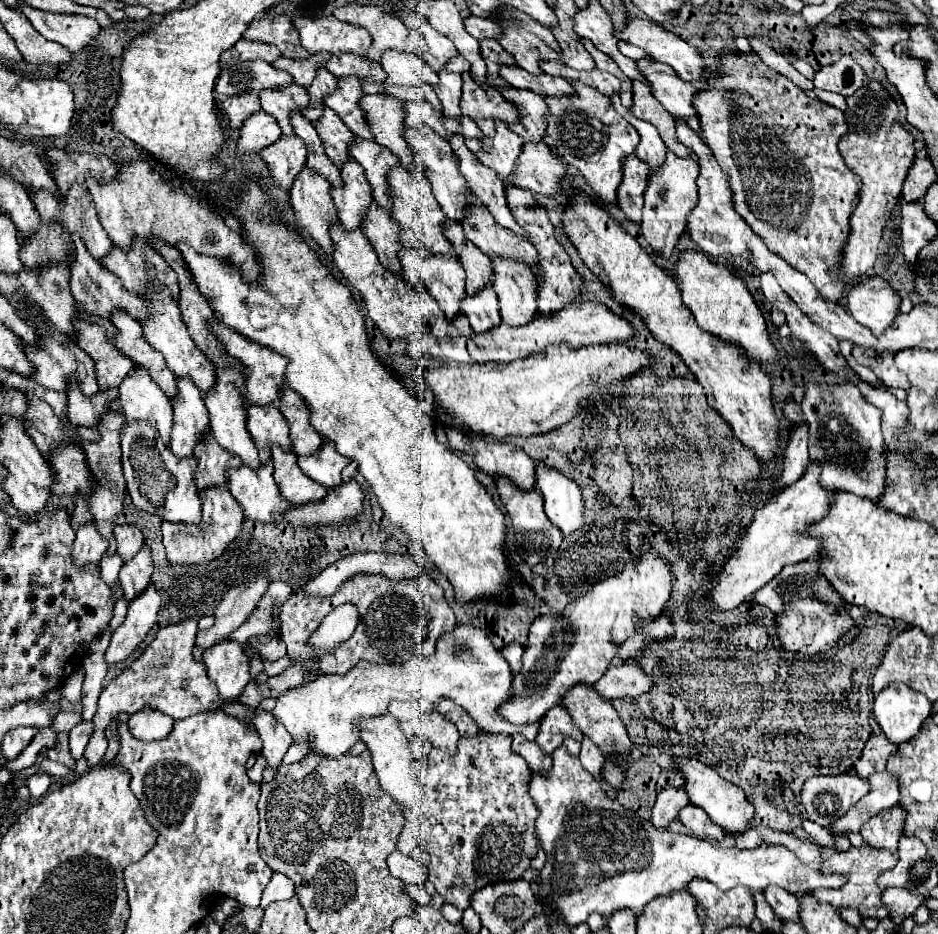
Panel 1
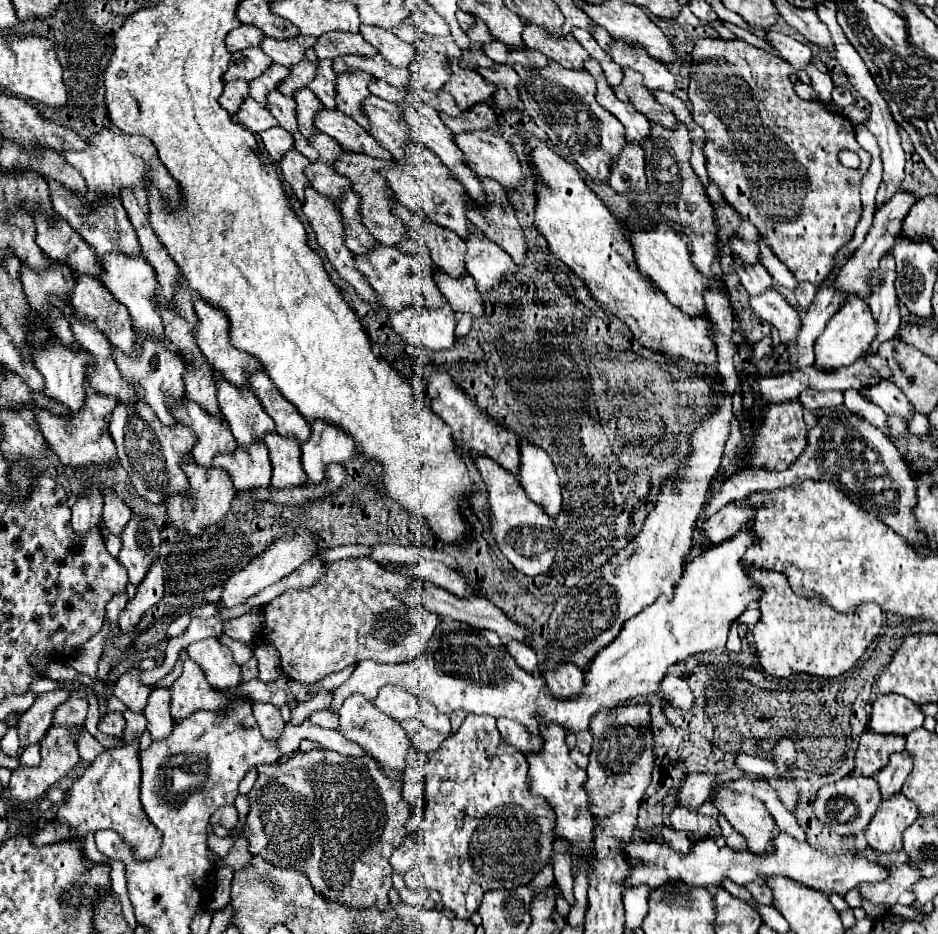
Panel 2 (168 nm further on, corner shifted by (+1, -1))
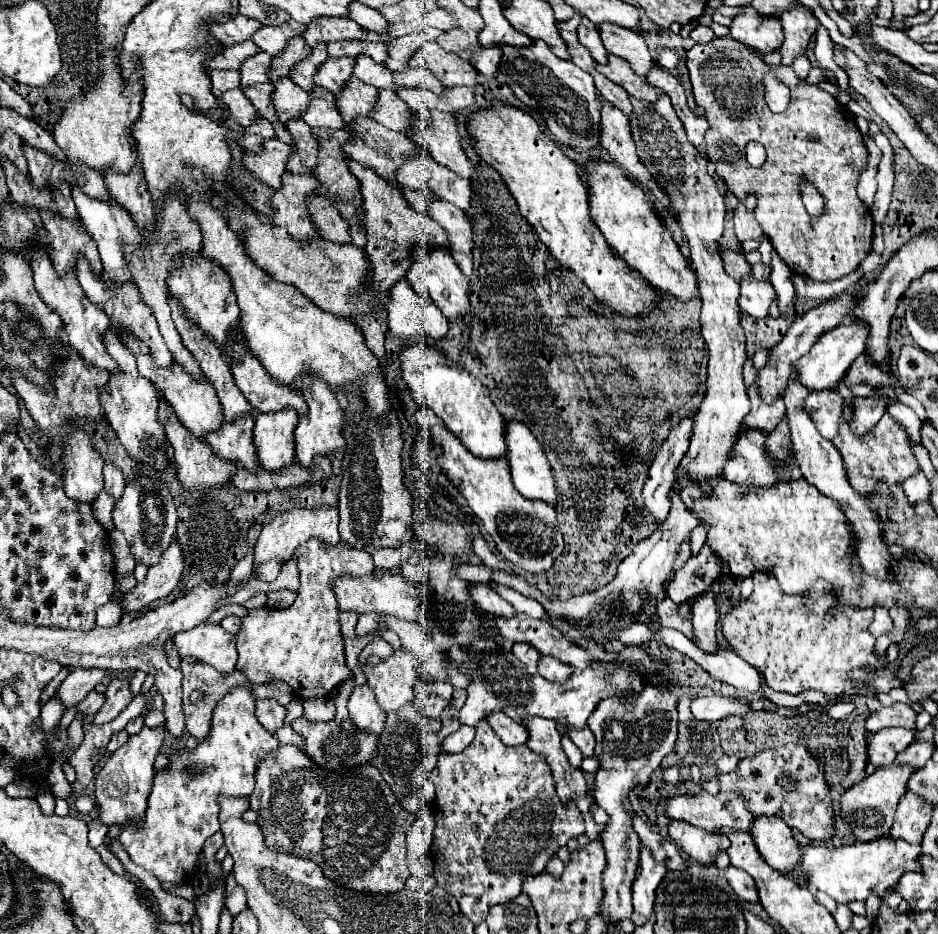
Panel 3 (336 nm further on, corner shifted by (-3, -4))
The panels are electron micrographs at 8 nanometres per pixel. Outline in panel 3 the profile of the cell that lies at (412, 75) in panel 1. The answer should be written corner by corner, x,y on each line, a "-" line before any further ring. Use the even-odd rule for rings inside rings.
354,1
350,5
350,17
362,27
362,29
368,29
368,31
374,31
378,37
380,37
380,43
384,45
390,45
394,41
394,37
388,33
388,21
382,17
380,11
372,9
372,7
366,7
366,5
360,5
358,1

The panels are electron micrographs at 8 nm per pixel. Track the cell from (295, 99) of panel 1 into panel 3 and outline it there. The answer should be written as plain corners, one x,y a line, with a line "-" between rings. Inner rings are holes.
258,53
256,57
250,57
242,63
240,75
242,75
242,87
246,89
248,85
258,85
258,83
268,83
268,69
272,65
272,57
268,53

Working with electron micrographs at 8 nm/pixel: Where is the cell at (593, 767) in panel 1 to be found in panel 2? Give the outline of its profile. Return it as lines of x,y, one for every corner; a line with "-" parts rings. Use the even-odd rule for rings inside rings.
584,730
584,734
578,734
578,736
576,736
576,748
578,748
582,754
590,754
592,734
590,734
588,730

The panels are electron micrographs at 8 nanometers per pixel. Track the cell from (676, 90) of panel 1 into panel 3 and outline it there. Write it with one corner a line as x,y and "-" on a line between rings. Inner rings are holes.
612,23
600,25
598,29
600,29
600,37
602,37
606,51
626,59
636,75
646,77
656,67
654,59
648,53
648,47
646,47
646,41
642,35
636,35
628,29
622,29
622,27
612,25

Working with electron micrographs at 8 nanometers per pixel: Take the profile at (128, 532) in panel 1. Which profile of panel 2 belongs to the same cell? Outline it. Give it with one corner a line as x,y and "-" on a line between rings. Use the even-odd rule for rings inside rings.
104,490
104,508
102,508
102,518
108,526
108,530
116,536
120,536
120,530
128,524
128,518
132,516
130,508
122,498
116,496
112,490

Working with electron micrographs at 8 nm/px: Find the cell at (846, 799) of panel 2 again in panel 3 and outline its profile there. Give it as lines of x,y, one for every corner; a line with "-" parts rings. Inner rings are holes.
890,765
884,769
876,769
872,775
864,777
860,783
852,785
850,789
846,789
842,793
840,817
850,827
856,841
872,841
876,837
888,835
892,819
894,819
894,809
898,805
898,799
906,791
906,783
908,783
910,775
912,775
910,767

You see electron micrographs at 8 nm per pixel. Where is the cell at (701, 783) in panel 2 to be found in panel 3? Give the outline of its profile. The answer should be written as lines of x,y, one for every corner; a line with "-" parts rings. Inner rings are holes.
784,745
780,749
768,749
746,757
738,763
732,773
718,775
720,791
736,791
746,797
748,811
758,815
776,815
782,817
790,827
796,827
810,839
830,839
834,833
832,827
832,805
828,795
828,785
822,777
822,771
810,751
802,745

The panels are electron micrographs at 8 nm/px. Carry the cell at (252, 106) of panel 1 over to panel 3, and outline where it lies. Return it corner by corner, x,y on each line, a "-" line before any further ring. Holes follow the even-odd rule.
210,71
212,77
212,93
220,97
220,93
226,93
228,89
240,87
240,73
238,71

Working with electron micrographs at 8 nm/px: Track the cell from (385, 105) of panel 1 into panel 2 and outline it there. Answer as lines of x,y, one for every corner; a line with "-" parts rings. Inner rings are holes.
356,70
348,74
336,74
336,108
356,118
356,122
368,130
368,120
364,118
364,110
360,110
360,102
370,94
368,82
372,76
368,72

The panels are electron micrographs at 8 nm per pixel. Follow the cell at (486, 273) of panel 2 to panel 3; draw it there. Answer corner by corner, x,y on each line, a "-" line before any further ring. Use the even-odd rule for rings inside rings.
404,189
406,201
420,213
428,215
436,223
440,223
450,237
450,253
456,259
458,267
464,275
472,275
472,245
474,245
474,231
470,219
464,211
456,209
456,205
446,201
428,201
420,191

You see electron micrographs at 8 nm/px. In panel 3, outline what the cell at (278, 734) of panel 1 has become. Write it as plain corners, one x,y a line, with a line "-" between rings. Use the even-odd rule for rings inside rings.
258,699
256,701
256,717
268,733
276,733
284,725
286,707
282,707
274,699

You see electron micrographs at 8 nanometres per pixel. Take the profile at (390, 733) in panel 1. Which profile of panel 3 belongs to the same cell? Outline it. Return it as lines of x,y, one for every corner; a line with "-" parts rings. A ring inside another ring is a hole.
368,685
354,687
348,699
348,711
350,711
350,721
360,731
366,731
372,735
380,735
384,731
386,713
376,703
376,695

